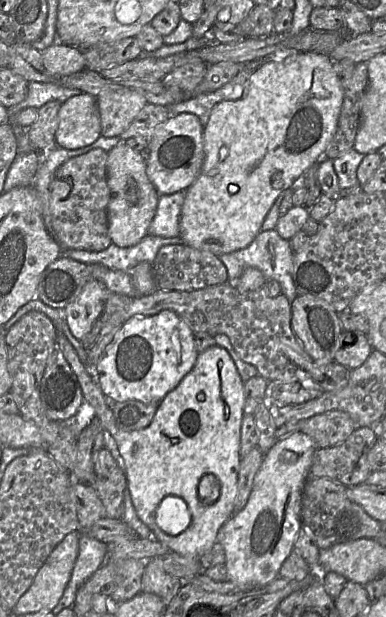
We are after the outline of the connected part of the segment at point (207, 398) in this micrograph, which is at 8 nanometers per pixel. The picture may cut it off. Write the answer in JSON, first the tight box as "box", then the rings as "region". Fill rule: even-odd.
{"box":[56,332,244,558],"region":[[[57,332],[56,344],[72,368],[83,392],[82,410],[89,416],[100,419],[103,429],[107,430],[116,442],[118,453],[124,462],[126,486],[140,520],[151,530],[152,537],[167,546],[171,552],[181,556],[200,558],[217,542],[220,528],[233,516],[235,499],[238,493],[238,475],[240,470],[241,425],[244,417],[244,382],[229,353],[222,347],[213,345],[199,353],[192,370],[159,403],[155,416],[146,428],[124,431],[118,428],[111,408],[106,403],[106,396],[97,382],[88,374],[86,366],[79,360],[77,353],[66,339]],[[206,475],[213,475],[218,484],[214,496],[205,496],[206,484],[201,489],[200,481]],[[166,496],[181,497],[188,505],[192,521],[190,526],[179,535],[168,535],[156,524],[155,512],[159,503]]]}

